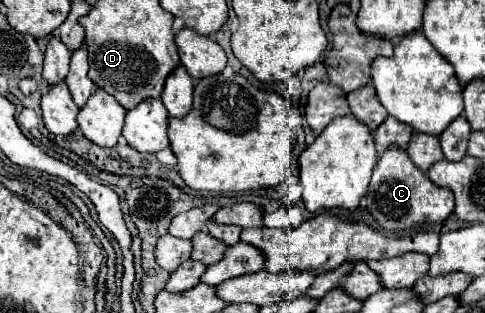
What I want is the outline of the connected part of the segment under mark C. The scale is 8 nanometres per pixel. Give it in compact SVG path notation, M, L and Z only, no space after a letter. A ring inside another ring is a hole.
M389 148L379 158L369 184L369 192L365 196L365 208L387 232L405 232L421 228L423 224L445 222L453 212L453 204L453 192L433 184L427 174L415 168L409 154L399 148Z

